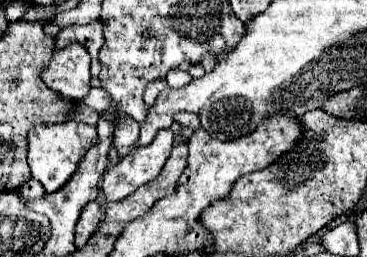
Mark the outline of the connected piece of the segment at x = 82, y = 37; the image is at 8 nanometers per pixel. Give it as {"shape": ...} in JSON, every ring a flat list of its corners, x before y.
{"shape":[[90,22,86,26,66,26,60,30,60,34,56,36,56,48,64,48,72,42,82,42,91,56,91,75,98,77,101,66,98,62,98,50,104,44,103,34,104,24,98,22]]}

